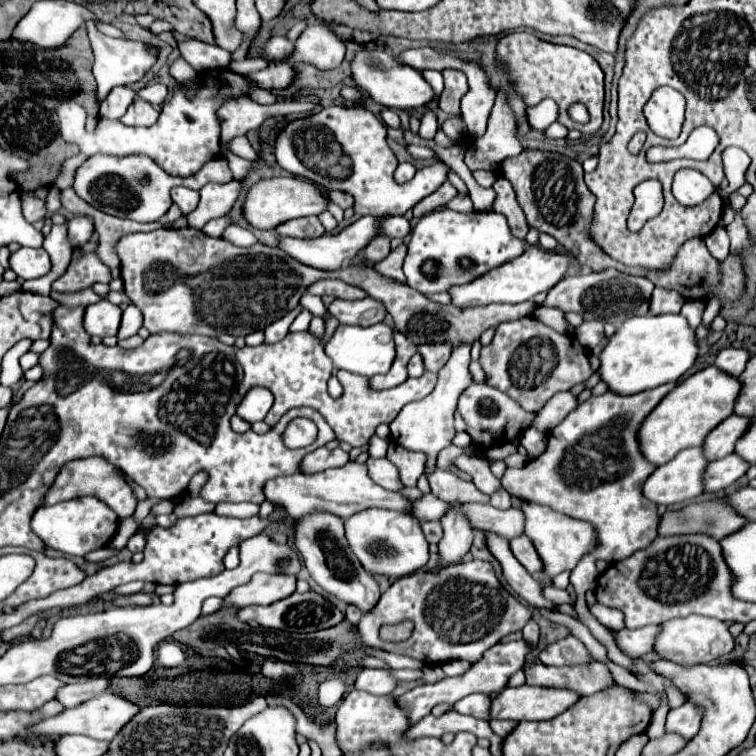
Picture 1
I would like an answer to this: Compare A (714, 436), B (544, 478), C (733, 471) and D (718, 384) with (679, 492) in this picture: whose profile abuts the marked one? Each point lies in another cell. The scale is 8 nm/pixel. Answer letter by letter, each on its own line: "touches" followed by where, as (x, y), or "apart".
A: touches (703, 455)
B: touches (643, 493)
C: touches (701, 478)
D: touches (677, 454)

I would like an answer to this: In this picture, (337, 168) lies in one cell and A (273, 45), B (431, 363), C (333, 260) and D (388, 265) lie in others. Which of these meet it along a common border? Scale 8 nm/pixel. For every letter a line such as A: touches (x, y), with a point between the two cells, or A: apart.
A: apart
B: apart
C: touches (382, 216)
D: apart

